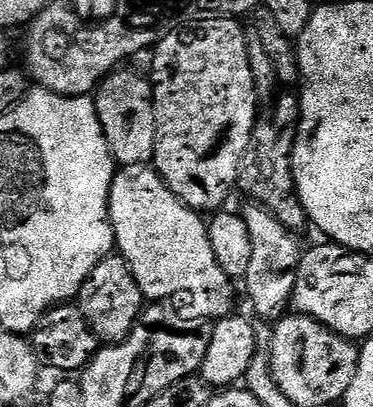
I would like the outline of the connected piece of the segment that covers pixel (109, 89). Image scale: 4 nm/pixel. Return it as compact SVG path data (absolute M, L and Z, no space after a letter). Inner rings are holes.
M119 68L102 80L93 94L96 115L102 124L108 151L114 156L115 166L150 165L156 147L156 111L154 87L145 76Z

